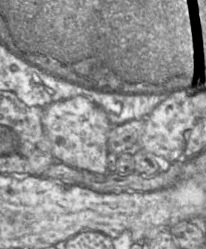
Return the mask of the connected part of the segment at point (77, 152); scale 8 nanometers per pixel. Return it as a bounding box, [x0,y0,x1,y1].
[42,96,112,174]

